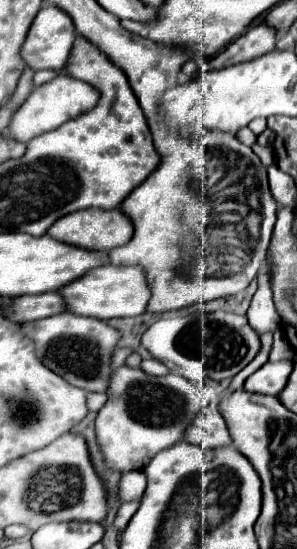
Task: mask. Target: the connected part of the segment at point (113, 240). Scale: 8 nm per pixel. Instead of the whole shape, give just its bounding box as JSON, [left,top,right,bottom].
[46,208,134,254]

